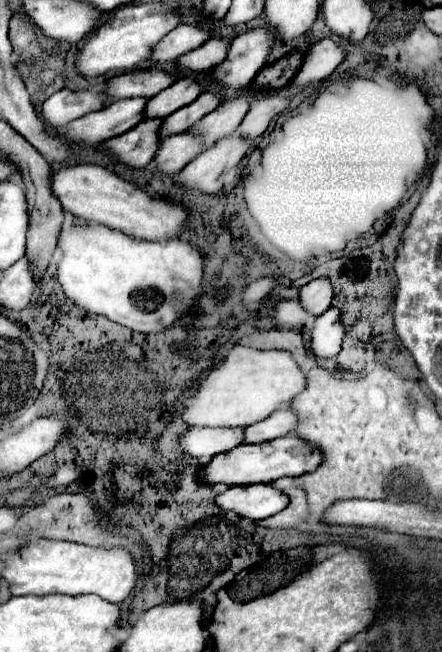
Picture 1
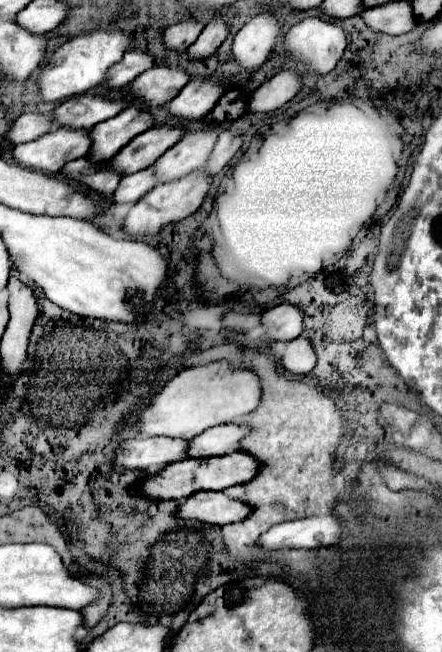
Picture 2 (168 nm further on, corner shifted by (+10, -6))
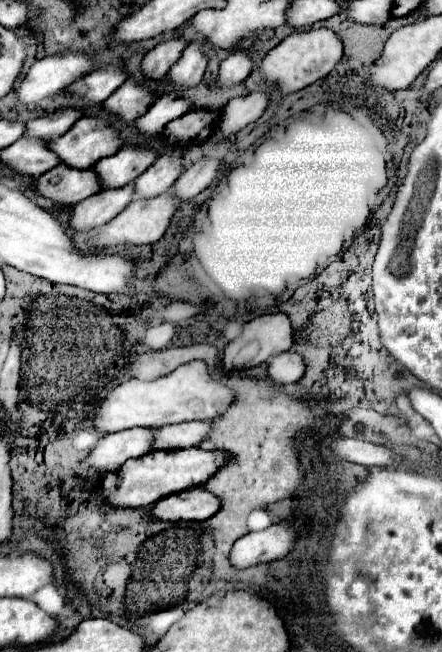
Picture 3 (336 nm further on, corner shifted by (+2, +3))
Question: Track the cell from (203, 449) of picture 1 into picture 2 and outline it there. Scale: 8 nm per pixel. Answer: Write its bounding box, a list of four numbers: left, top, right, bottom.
[115,437,189,469]

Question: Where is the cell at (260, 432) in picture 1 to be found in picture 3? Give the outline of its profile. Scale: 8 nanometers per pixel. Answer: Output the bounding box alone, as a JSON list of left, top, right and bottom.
[153,422,209,450]

